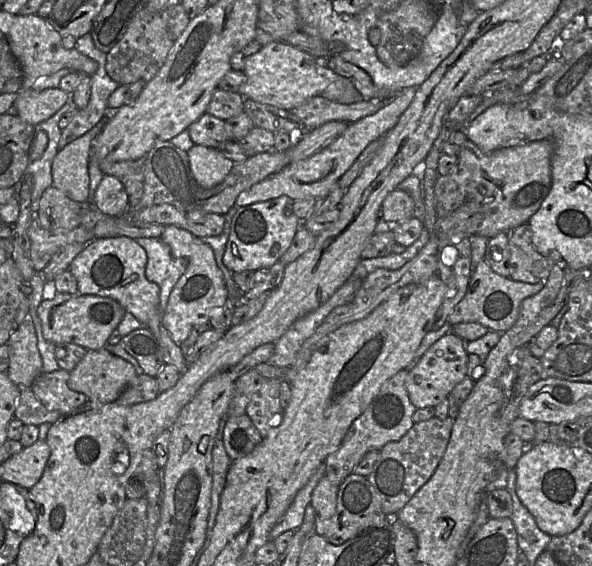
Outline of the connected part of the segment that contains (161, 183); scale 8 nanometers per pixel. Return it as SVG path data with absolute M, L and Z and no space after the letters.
M159 141L149 150L145 157L143 196L132 210L139 210L154 205L170 204L181 212L226 214L235 205L237 196L254 184L260 183L273 173L288 166L288 152L267 151L234 163L225 179L217 186L205 189L195 180L186 151L176 147L171 141Z

